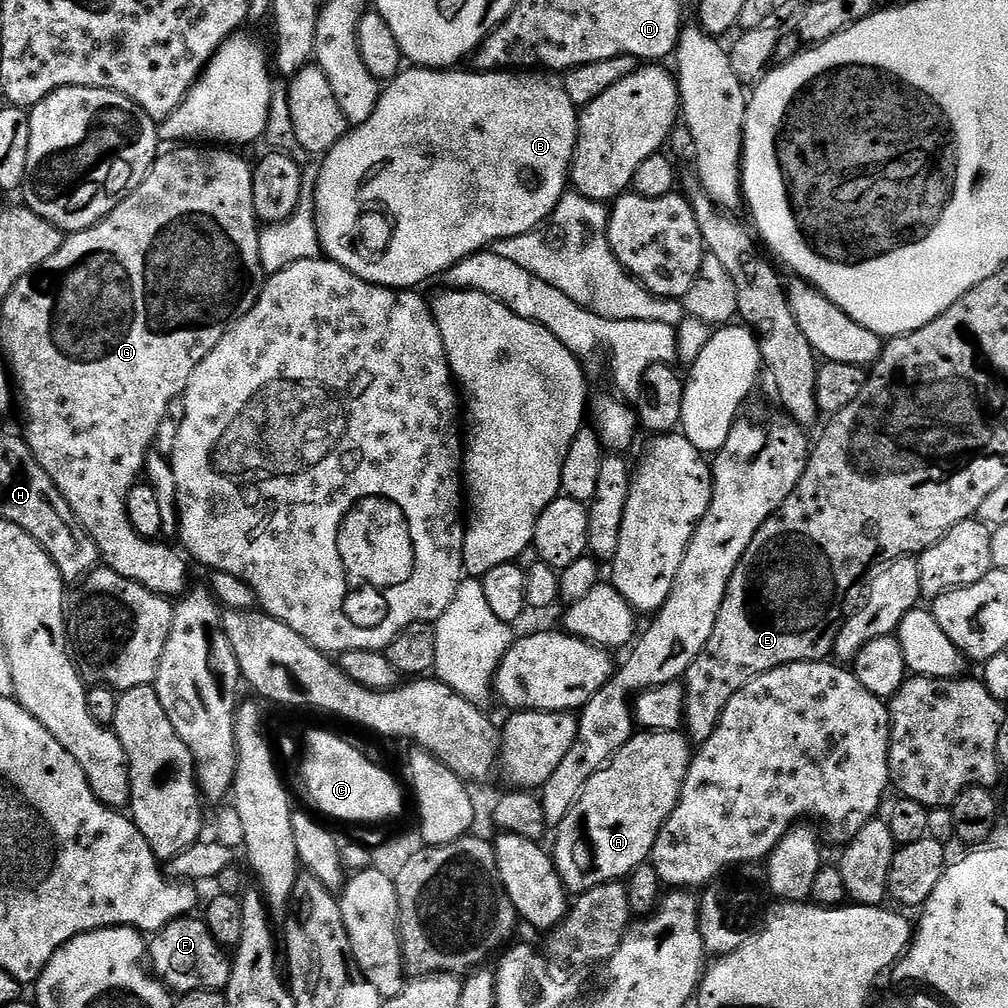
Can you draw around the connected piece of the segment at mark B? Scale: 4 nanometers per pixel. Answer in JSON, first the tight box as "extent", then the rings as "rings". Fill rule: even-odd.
{"extent":[316,67,578,290],"rings":[[[405,67],[393,80],[383,85],[378,106],[366,122],[349,127],[338,143],[324,153],[320,177],[316,180],[316,235],[320,238],[323,255],[338,262],[350,274],[383,288],[416,290],[427,280],[443,277],[445,272],[462,262],[467,256],[491,249],[496,241],[514,238],[534,230],[547,220],[559,200],[570,188],[572,155],[576,149],[578,105],[570,102],[563,79],[544,70],[501,70],[498,72],[460,72],[464,70],[441,70],[438,68]],[[529,172],[536,181],[529,186],[523,176]]]}

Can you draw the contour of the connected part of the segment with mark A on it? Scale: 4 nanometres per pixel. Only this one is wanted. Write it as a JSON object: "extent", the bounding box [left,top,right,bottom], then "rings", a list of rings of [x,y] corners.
{"extent":[550,730,693,894],"rings":[[[640,730],[628,739],[626,746],[622,746],[611,756],[604,768],[598,770],[594,778],[590,778],[590,782],[586,782],[570,814],[566,814],[566,818],[555,825],[556,841],[550,847],[552,860],[569,893],[579,894],[588,892],[599,884],[623,881],[639,864],[651,857],[654,842],[682,794],[693,755],[693,745],[681,731]]]}

